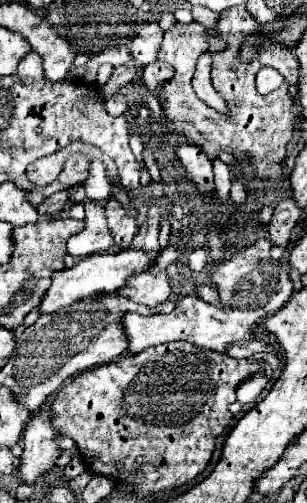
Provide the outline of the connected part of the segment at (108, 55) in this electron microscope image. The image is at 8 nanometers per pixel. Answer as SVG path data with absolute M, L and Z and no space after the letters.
M126 45L105 49L102 53L94 55L94 57L89 59L86 63L87 70L81 81L87 84L95 84L99 65L107 62L114 65L114 67L117 67L126 64L131 59L130 51Z

